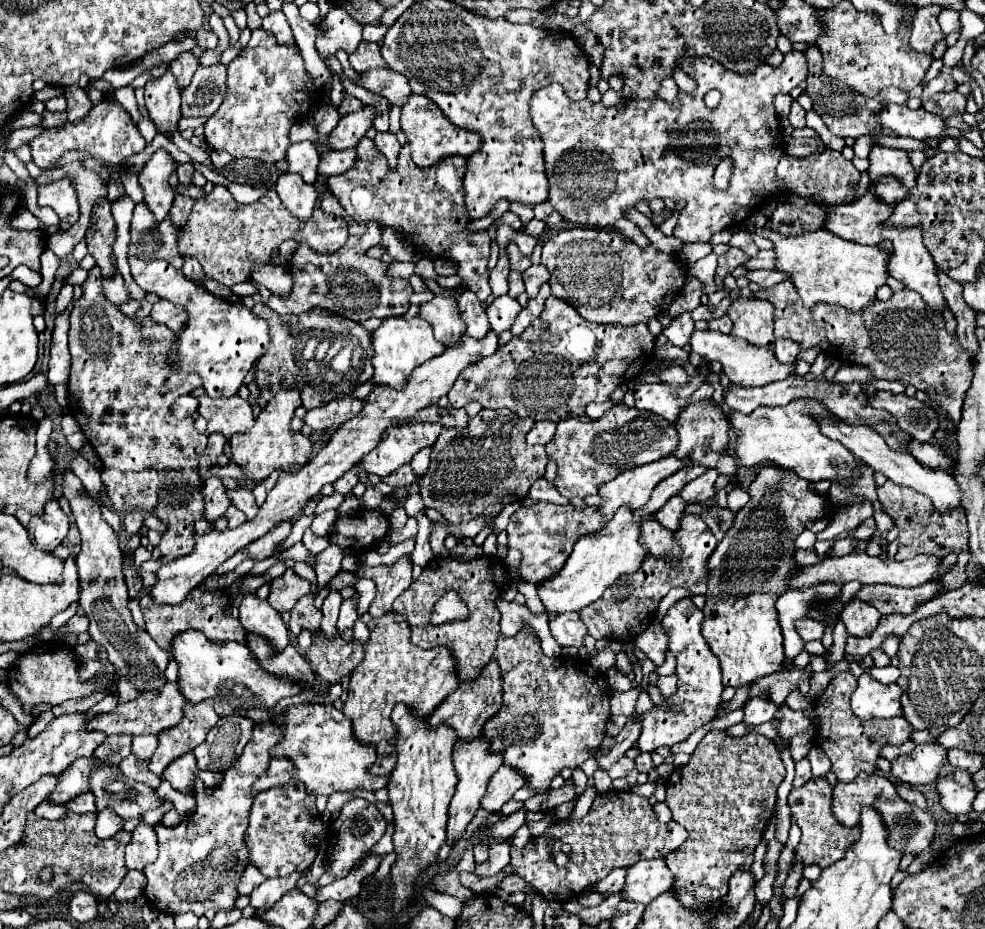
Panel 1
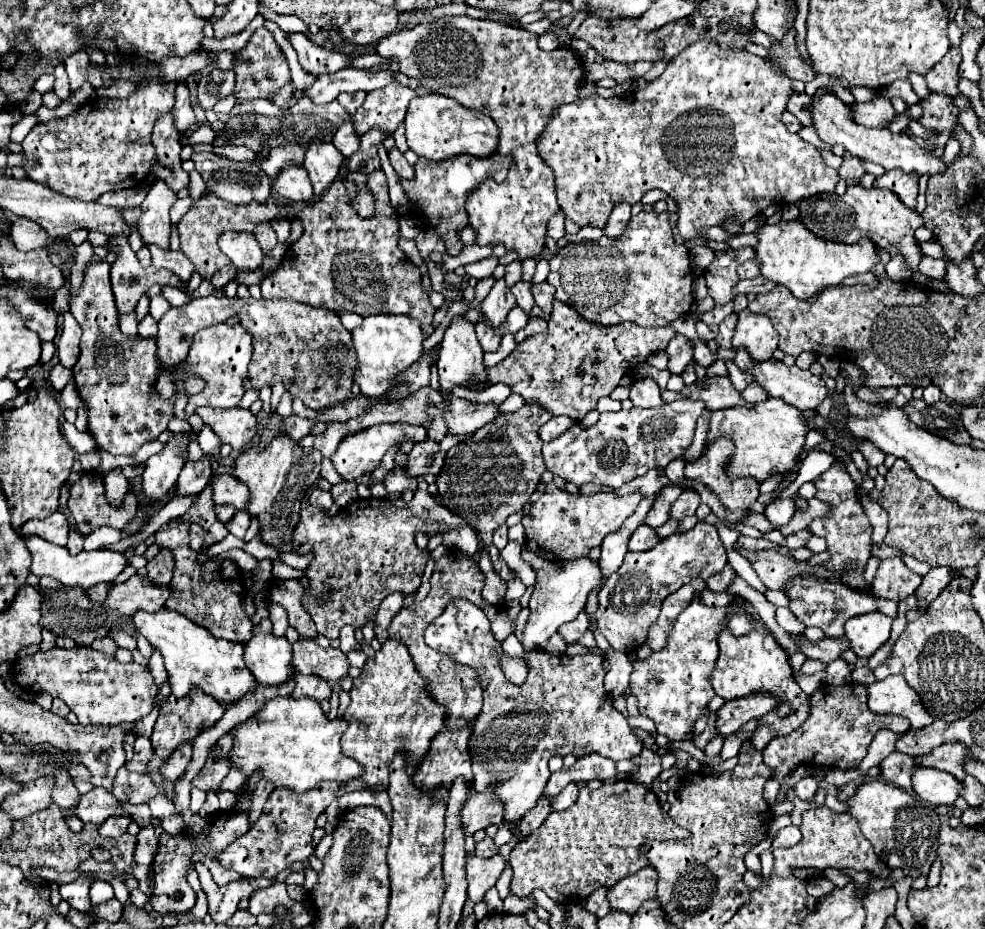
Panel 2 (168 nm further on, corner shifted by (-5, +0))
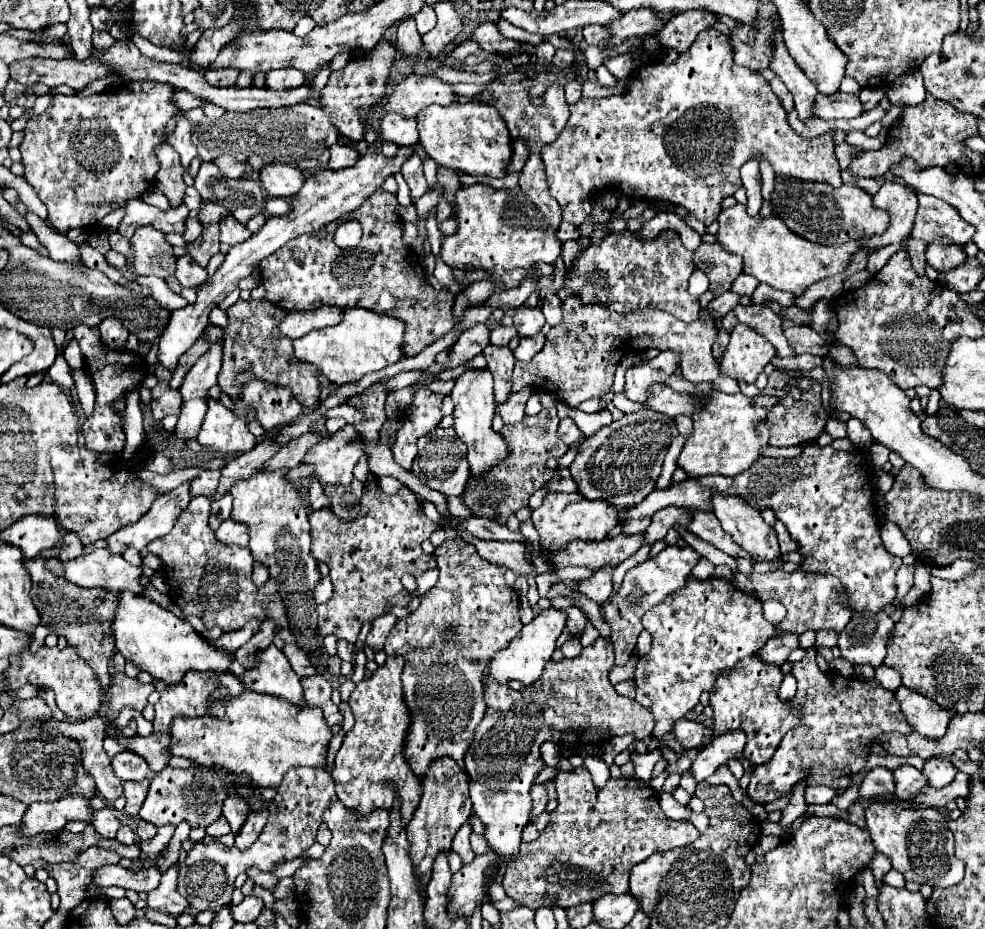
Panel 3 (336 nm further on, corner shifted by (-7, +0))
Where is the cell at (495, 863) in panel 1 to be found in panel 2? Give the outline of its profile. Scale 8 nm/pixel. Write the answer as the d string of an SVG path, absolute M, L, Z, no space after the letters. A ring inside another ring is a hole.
M494 855L490 859L472 857L466 863L466 875L468 875L468 897L478 903L484 899L484 893L496 885L498 877L506 869L506 861L502 855Z

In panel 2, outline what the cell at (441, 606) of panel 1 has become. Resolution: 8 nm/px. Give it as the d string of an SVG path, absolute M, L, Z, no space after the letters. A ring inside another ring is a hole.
M452 599L444 613L436 617L428 629L426 629L426 643L444 655L452 655L458 663L470 665L476 669L482 689L484 689L484 707L474 723L474 733L470 739L470 757L472 757L472 769L474 769L474 789L484 791L492 789L496 797L504 803L504 819L518 821L524 817L526 811L536 807L538 799L542 797L548 779L550 769L548 761L554 755L574 755L584 757L592 751L610 757L614 761L620 759L632 759L640 755L642 743L636 741L632 735L632 729L628 725L628 719L614 709L612 699L604 691L604 669L602 669L602 657L600 655L550 655L546 651L526 651L526 667L528 677L522 685L514 685L506 679L500 663L502 655L502 643L498 643L490 631L488 617L484 611L476 605L472 605L466 599Z

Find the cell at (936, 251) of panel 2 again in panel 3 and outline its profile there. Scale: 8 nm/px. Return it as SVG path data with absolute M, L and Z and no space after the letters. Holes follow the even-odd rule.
M895 243L873 252L868 259L868 272L875 275L887 263L889 258L901 248L901 243Z

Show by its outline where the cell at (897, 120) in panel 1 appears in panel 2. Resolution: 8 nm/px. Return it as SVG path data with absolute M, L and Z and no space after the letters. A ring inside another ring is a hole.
M878 95L866 103L854 103L852 117L864 127L888 127L894 121L896 111L890 99Z

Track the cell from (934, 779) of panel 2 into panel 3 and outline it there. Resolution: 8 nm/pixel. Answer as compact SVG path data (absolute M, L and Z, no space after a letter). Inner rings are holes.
M900 765L898 769L892 771L892 775L896 781L894 795L902 801L910 799L914 791L920 791L922 787L926 787L926 779L922 779L922 773L910 765Z

